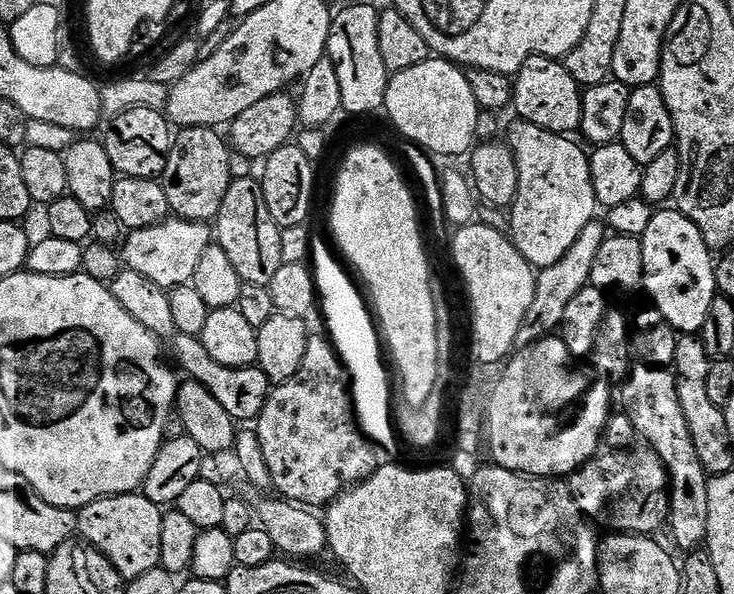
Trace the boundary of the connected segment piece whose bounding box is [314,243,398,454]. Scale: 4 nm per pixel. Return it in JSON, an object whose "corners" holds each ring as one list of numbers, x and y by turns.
{"corners":[[317,243,314,248,314,260,316,256,314,279,318,293,318,304,321,309,324,307,324,320,328,323,326,332,337,354,343,360,344,367,348,370,355,421,359,425,360,431,373,444,384,449,385,453,392,454,396,448,396,440,398,444,398,429,394,423,392,404,388,401,392,392,388,389,388,372,384,369,385,357,382,355,382,340,378,335,373,313,370,311,361,289,359,287,356,289,352,285,353,277,351,275,348,277,344,273,345,265,337,259,333,249,329,248,320,243]]}

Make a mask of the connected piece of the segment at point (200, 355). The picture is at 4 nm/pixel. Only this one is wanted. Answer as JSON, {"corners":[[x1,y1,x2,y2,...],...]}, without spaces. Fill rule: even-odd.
{"corners":[[173,335,172,352,176,355,176,360,180,363,179,371,183,373,189,380,197,380,202,386,206,386,206,390,210,390,210,394,214,394,214,398,218,398,218,402,226,409,226,414,230,414,230,418,237,422,255,421,260,415,262,406,266,406,268,401,268,393,272,391,273,381,268,379,267,374,261,370,259,366,251,368,227,368,222,366,222,362,214,362,214,358,210,358,210,353,206,351,206,346,202,346,200,337,198,336,182,336]]}

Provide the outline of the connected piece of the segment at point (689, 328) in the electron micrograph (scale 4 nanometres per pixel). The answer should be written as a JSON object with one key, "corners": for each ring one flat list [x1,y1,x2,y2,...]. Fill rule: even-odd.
{"corners":[[679,210,653,211,650,227,642,237,642,258,643,291,648,292,647,299,662,310,666,322,670,322,677,333,699,333,702,322,706,322,710,302,714,302,718,294,718,268,714,263,713,249,702,238,698,226,694,226,694,222,690,222,690,218,683,216]]}

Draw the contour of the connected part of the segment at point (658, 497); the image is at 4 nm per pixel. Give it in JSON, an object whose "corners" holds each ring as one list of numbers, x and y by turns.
{"corners":[[649,446,605,451,573,472,566,483,581,514,597,525,605,524,613,533,651,537,656,534,652,532,663,529,668,523,668,472,656,451]]}

